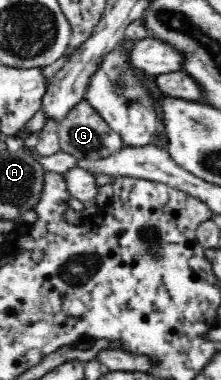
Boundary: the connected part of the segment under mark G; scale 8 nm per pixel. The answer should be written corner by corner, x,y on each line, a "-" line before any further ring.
84,100
59,121
58,132
61,150
78,160
104,159
124,147
121,136

